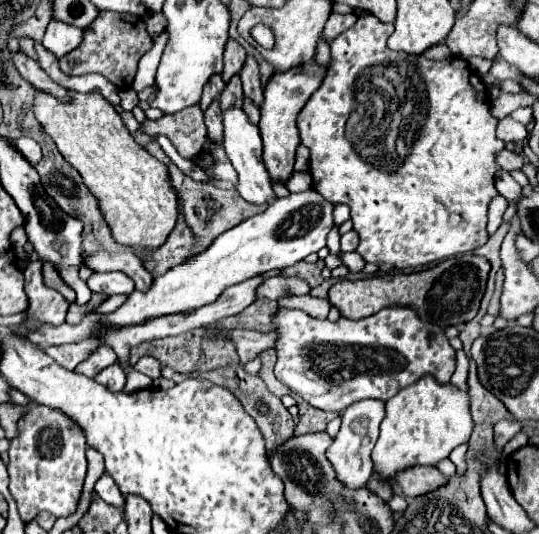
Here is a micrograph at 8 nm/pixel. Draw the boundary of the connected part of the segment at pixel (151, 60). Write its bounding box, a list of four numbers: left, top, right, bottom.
[132,32,168,92]

